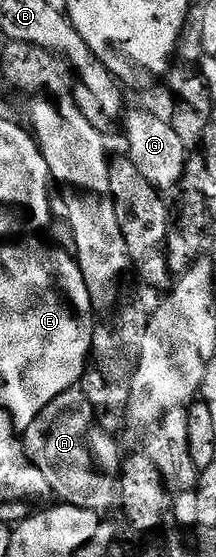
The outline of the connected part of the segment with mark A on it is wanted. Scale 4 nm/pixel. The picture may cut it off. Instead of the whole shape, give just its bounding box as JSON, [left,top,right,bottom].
[22,388,122,511]

